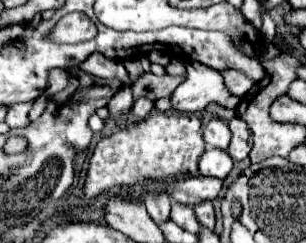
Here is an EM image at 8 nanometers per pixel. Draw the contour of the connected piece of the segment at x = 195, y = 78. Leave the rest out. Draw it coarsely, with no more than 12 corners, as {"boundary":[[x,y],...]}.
{"boundary":[[187,62],[171,108],[201,112],[209,102],[235,108],[239,98],[217,70]]}

